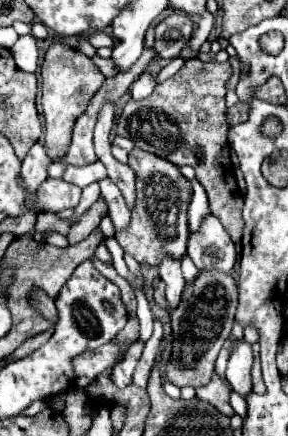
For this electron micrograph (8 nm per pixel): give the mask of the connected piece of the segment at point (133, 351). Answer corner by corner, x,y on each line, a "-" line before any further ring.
135,341
135,344
129,348
125,360
119,362
113,368
113,382
115,382
115,386
125,388
125,386
129,386
133,382
133,372
135,372
135,366
137,366
139,358
141,358
143,346
145,346
145,342

